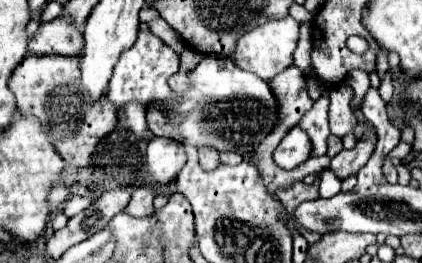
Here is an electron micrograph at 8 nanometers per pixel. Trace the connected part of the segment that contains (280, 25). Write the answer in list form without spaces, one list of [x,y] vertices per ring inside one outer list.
[[[286,16],[282,20],[270,20],[238,38],[238,46],[232,60],[240,70],[254,72],[264,80],[272,80],[276,74],[280,74],[294,62],[294,50],[298,46],[298,38],[300,38],[300,22],[296,22],[292,16]]]

